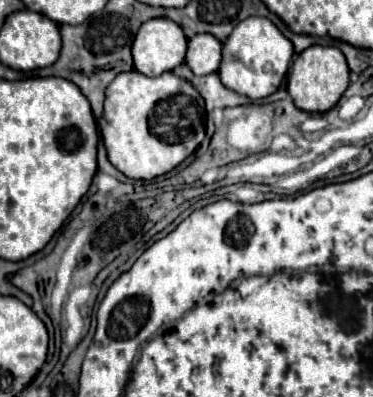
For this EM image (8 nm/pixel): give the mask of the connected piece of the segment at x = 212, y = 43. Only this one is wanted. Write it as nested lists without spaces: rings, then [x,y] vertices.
[[[195,34],[189,38],[185,62],[195,76],[217,72],[221,64],[221,42],[211,34]]]

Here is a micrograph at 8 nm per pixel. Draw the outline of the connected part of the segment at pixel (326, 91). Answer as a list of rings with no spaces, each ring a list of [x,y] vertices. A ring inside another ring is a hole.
[[[319,44],[309,46],[307,50],[295,56],[289,68],[287,92],[295,102],[295,106],[305,112],[327,112],[337,104],[347,86],[349,86],[349,68],[345,56],[339,48],[333,46],[319,46]]]

